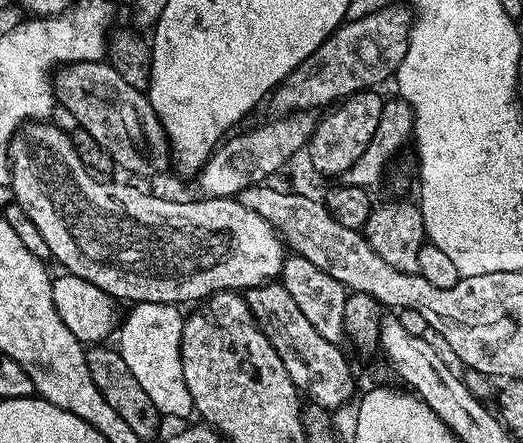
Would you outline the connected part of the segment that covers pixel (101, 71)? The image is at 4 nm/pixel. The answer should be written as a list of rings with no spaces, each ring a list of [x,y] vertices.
[[[83,60],[79,64],[60,67],[54,77],[53,87],[57,93],[58,103],[62,107],[63,104],[67,107],[68,114],[75,119],[74,123],[78,127],[93,134],[93,139],[107,151],[109,158],[113,158],[116,169],[124,168],[135,176],[155,176],[158,172],[166,170],[167,156],[169,160],[168,131],[157,118],[146,91],[129,86],[129,82],[125,82],[125,78],[121,78],[121,74],[113,70],[111,63],[103,60],[93,62]]]

